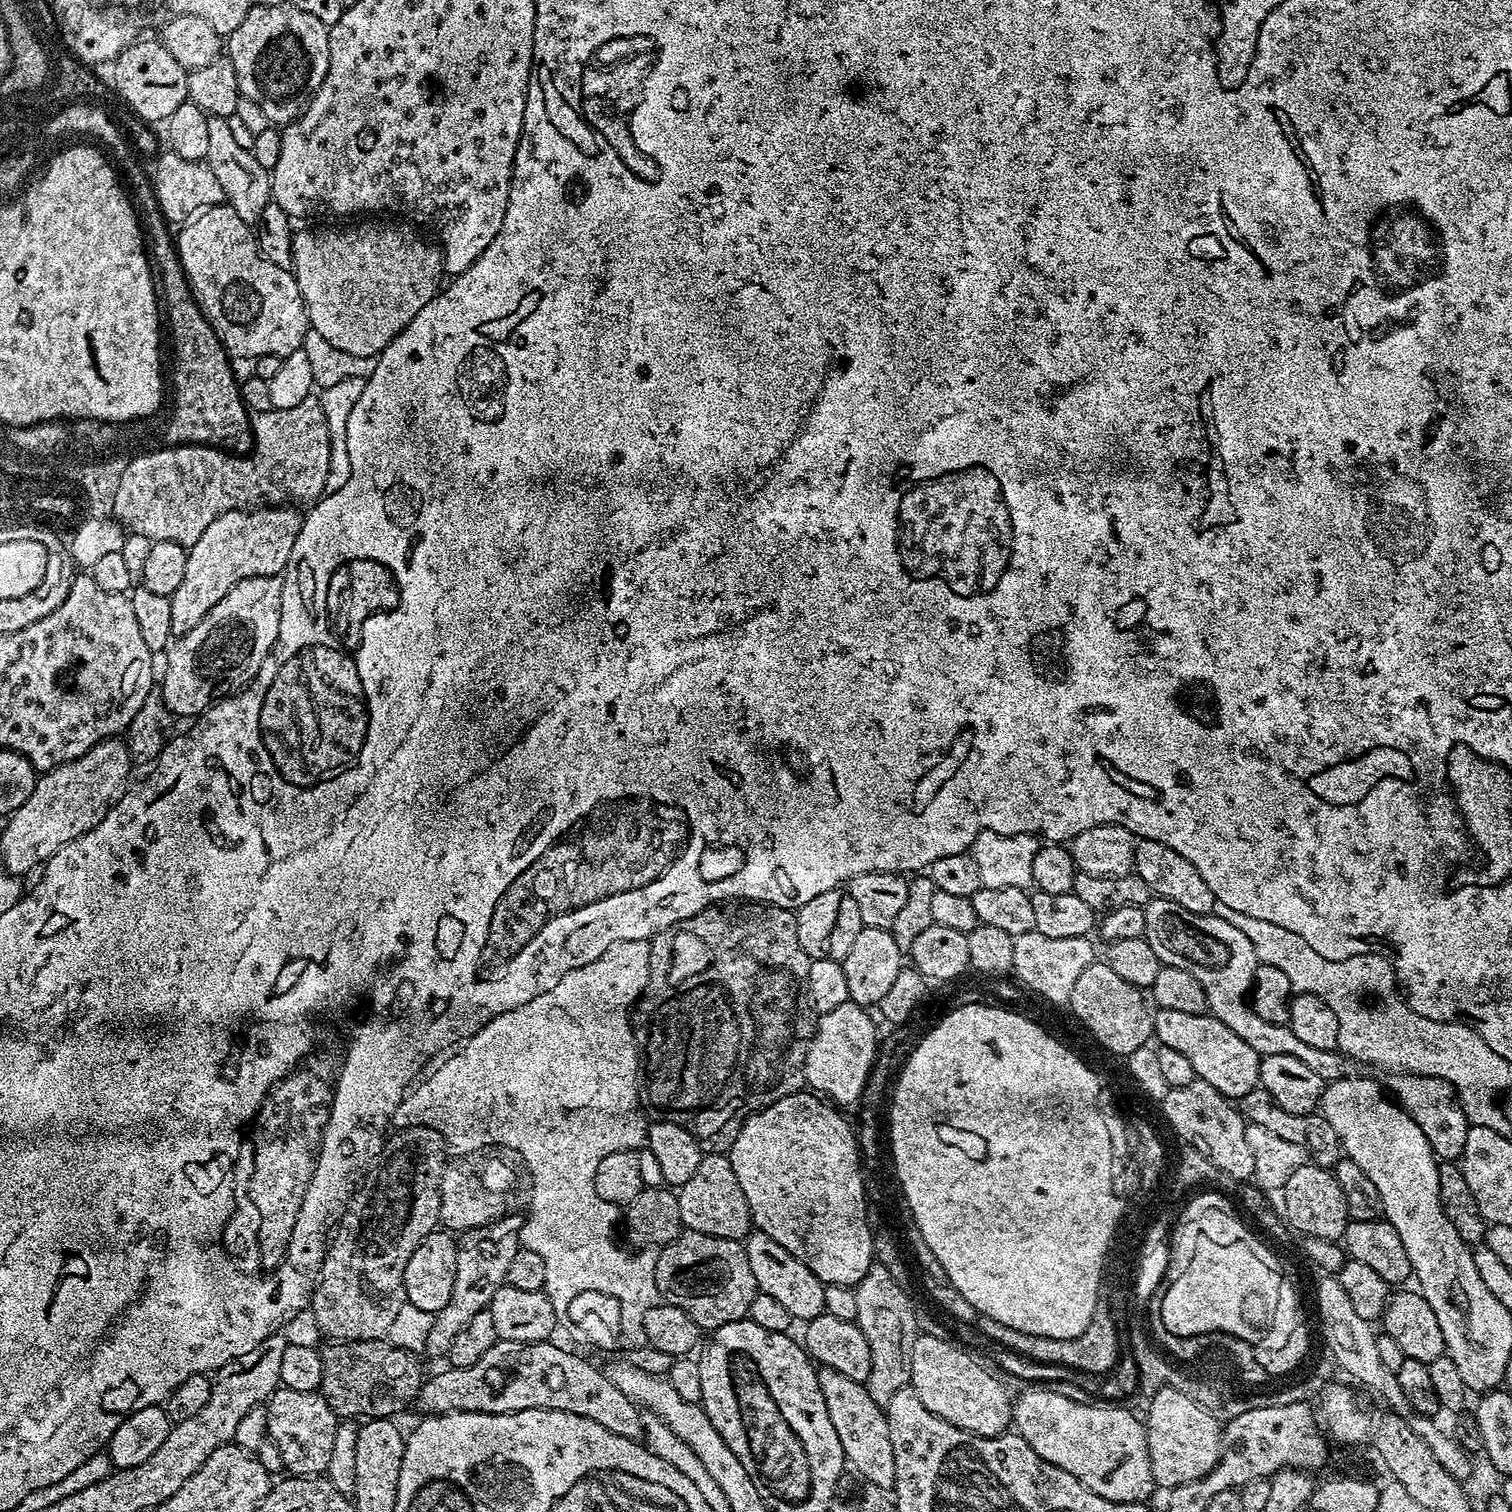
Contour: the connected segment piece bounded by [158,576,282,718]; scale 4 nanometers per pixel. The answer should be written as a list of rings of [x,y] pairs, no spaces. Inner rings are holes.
[[[255,576],[238,582],[218,606],[205,614],[194,630],[179,637],[167,649],[164,685],[159,685],[158,691],[173,717],[199,717],[214,703],[214,697],[223,697],[245,682],[251,682],[276,644],[281,618],[280,576]]]

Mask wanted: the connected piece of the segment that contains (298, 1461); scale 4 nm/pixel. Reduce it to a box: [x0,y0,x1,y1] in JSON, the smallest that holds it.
[266,1387,338,1476]

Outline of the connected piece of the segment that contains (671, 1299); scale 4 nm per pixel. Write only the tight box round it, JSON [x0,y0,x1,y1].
[654,1231,758,1330]

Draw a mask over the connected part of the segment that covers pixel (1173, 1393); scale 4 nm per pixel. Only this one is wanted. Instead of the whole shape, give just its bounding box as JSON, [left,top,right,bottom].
[1144,1388,1222,1490]

